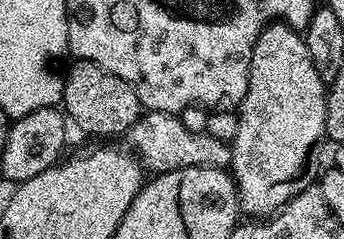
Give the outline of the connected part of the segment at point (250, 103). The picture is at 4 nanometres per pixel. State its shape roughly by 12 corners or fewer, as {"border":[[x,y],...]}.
{"border":[[258,34],[230,175],[268,218],[325,139],[326,81],[303,35]]}

